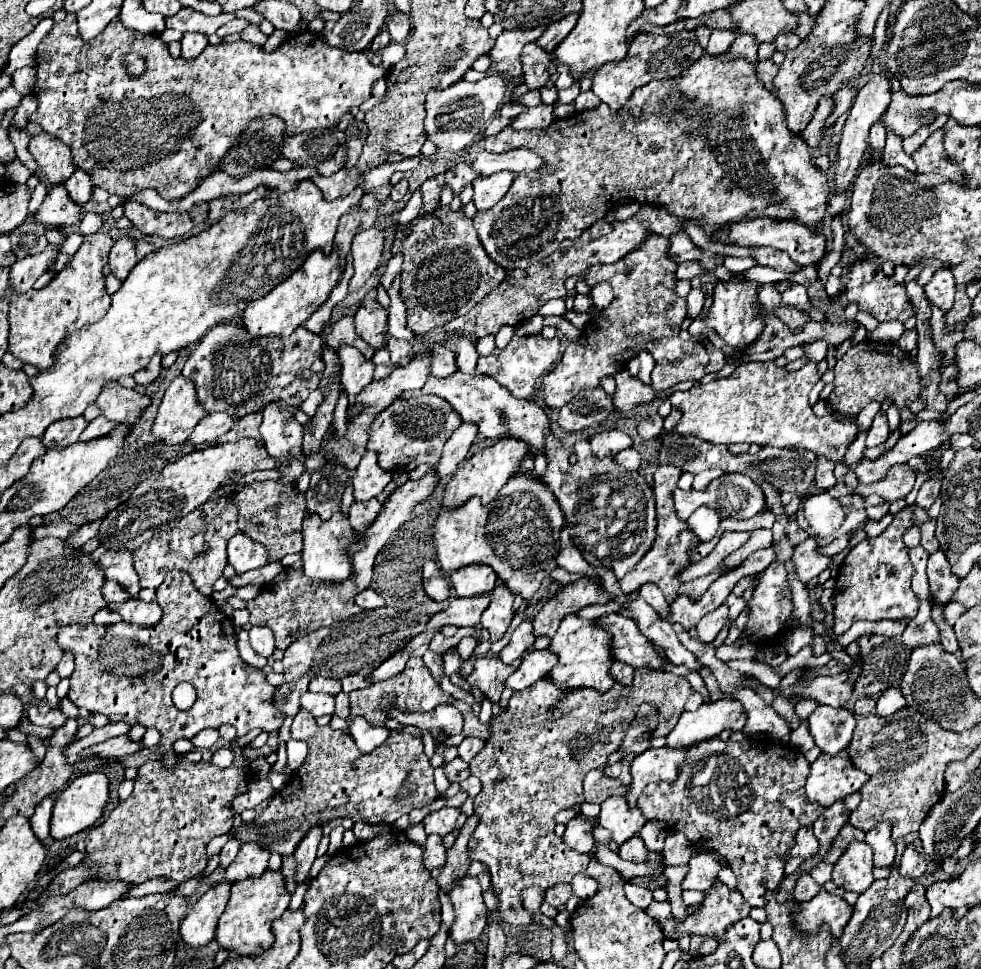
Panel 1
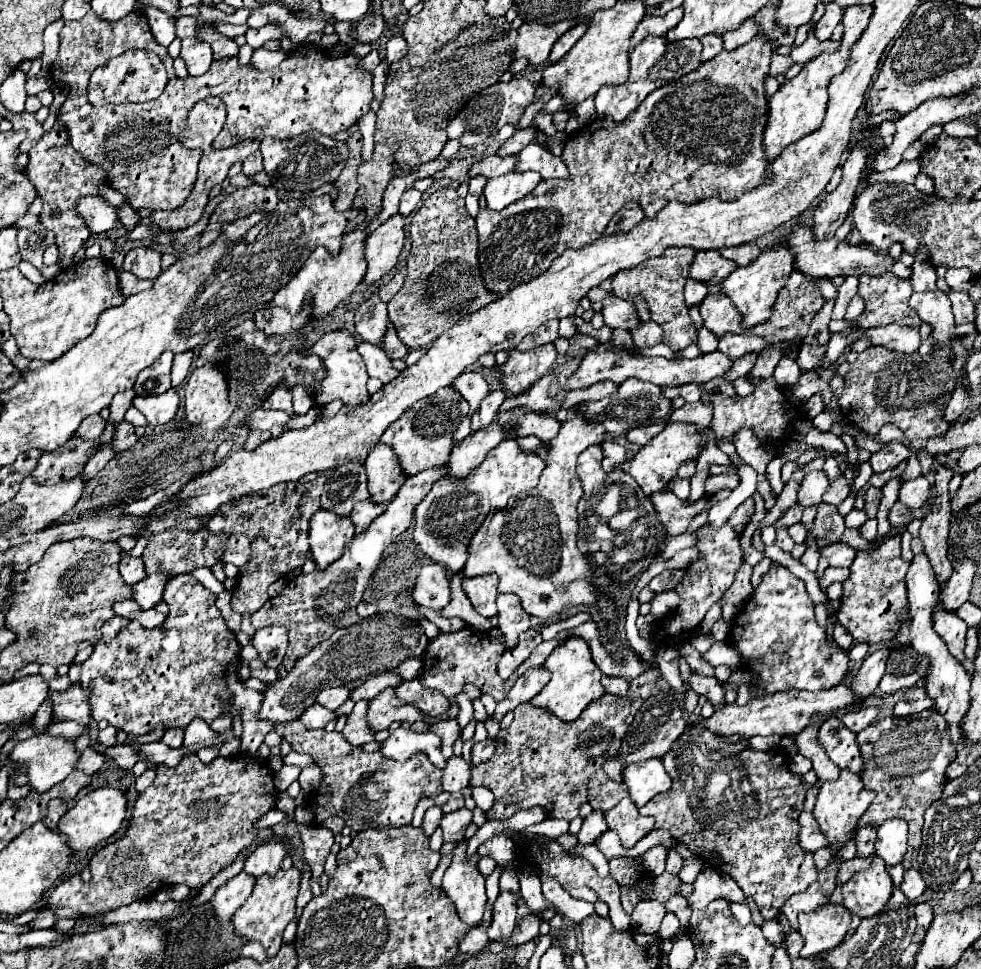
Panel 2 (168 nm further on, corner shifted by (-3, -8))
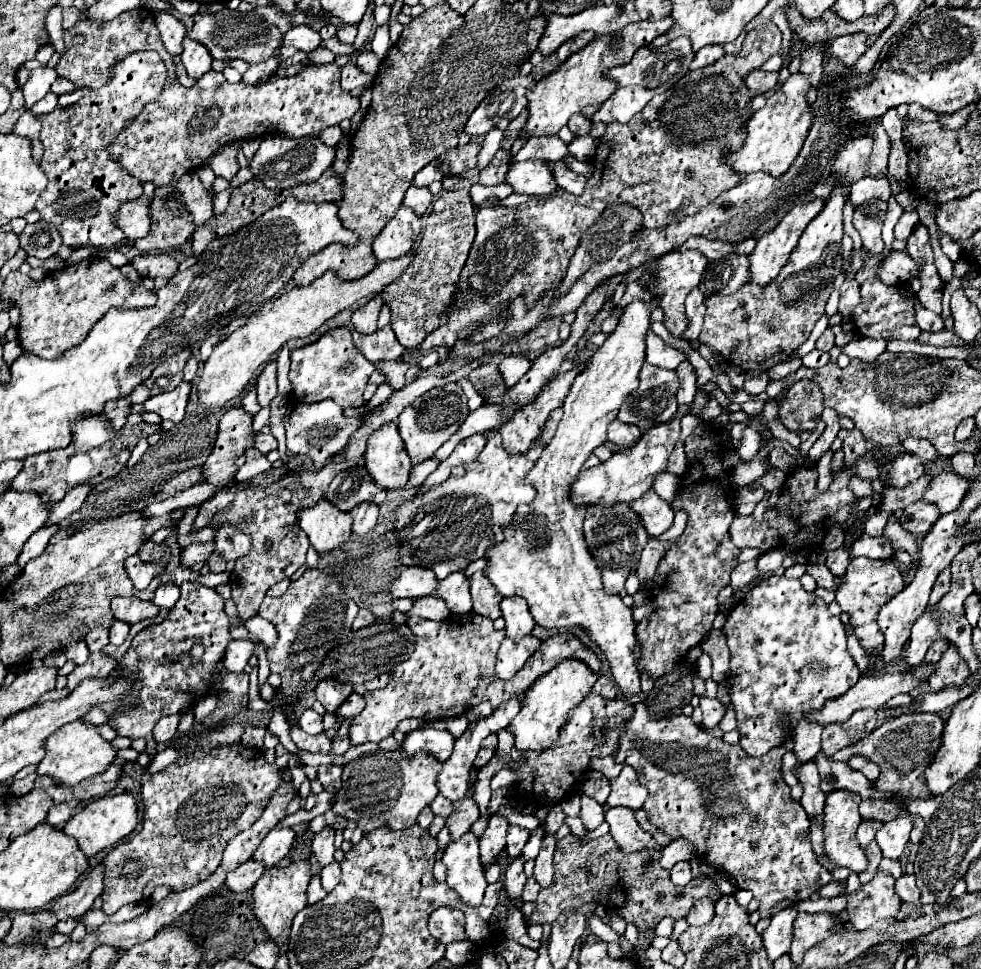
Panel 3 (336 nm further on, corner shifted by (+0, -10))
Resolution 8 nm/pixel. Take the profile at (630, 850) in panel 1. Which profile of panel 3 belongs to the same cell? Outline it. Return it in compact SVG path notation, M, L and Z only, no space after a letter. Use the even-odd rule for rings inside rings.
M677 838L673 840L667 848L663 848L663 854L661 854L661 866L671 870L675 862L683 862L683 860L693 860L697 858L697 852L695 852L695 846L685 840L685 838Z

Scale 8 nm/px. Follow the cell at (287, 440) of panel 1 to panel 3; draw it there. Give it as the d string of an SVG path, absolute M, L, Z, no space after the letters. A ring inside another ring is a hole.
M271 360L257 376L257 398L259 406L269 406L271 400L277 396L277 362Z

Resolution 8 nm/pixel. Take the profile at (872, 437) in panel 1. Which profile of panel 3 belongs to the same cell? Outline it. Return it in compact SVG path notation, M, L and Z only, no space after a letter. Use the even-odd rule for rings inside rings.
M901 454L895 458L895 464L891 464L891 476L887 476L887 484L895 488L905 488L911 482L919 480L923 476L923 464L915 454Z

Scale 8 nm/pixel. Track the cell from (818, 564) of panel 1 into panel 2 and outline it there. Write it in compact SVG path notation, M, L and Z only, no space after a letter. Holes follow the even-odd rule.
M828 544L828 546L818 546L818 554L820 558L828 560L828 566L832 568L848 568L856 556L856 550L848 544Z

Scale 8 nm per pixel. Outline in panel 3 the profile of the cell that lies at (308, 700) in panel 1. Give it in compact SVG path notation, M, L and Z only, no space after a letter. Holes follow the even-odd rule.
M305 710L299 718L299 728L307 734L321 734L323 732L323 722L321 722L321 716L315 712L315 710Z

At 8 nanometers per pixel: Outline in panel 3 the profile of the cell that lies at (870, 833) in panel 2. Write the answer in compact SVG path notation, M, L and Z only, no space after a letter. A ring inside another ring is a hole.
M863 820L861 826L859 826L859 830L857 830L857 840L859 840L859 844L861 844L863 848L867 848L867 844L873 842L873 838L875 838L875 834L877 834L877 830L879 830L881 826L883 826L883 824L881 824L879 820Z

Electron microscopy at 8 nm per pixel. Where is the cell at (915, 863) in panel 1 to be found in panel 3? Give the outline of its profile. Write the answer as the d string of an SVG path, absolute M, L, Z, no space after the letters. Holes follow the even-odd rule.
M905 874L897 880L897 894L903 902L917 902L919 900L919 888L915 886L915 876L911 874Z

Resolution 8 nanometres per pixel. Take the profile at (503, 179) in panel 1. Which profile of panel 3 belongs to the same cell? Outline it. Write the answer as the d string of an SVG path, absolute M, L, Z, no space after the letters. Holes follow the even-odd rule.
M527 160L513 164L507 172L507 184L511 184L517 194L547 196L557 190L553 170L545 160Z

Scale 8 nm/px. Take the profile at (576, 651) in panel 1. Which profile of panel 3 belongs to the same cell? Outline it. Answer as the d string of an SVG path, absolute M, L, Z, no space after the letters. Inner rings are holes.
M567 660L565 664L559 664L547 676L541 676L523 696L521 712L513 718L513 722L507 726L507 730L515 736L515 748L519 752L527 750L547 750L551 744L559 738L561 726L567 722L567 712L579 704L597 682L597 674L591 672L585 664L579 664L579 660Z

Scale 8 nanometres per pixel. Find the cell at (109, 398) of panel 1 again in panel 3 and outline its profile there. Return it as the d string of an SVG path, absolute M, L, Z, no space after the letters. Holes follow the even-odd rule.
M181 382L175 390L149 398L145 402L145 412L157 412L161 420L181 422L185 418L189 394L191 394L191 382Z

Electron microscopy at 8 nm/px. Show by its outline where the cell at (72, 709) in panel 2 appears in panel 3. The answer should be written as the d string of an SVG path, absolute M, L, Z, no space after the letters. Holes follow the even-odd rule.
M93 652L89 654L89 660L81 666L77 666L69 676L67 676L67 688L73 690L81 680L85 680L87 676L109 676L113 672L113 668L117 666L115 658L107 656L105 652Z

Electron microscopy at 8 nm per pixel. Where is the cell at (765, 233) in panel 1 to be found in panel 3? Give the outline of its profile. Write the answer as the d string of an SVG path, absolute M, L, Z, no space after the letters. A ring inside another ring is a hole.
M891 250L891 254L885 258L885 264L879 270L879 278L885 284L903 284L909 278L919 276L921 262L915 262L907 252Z

